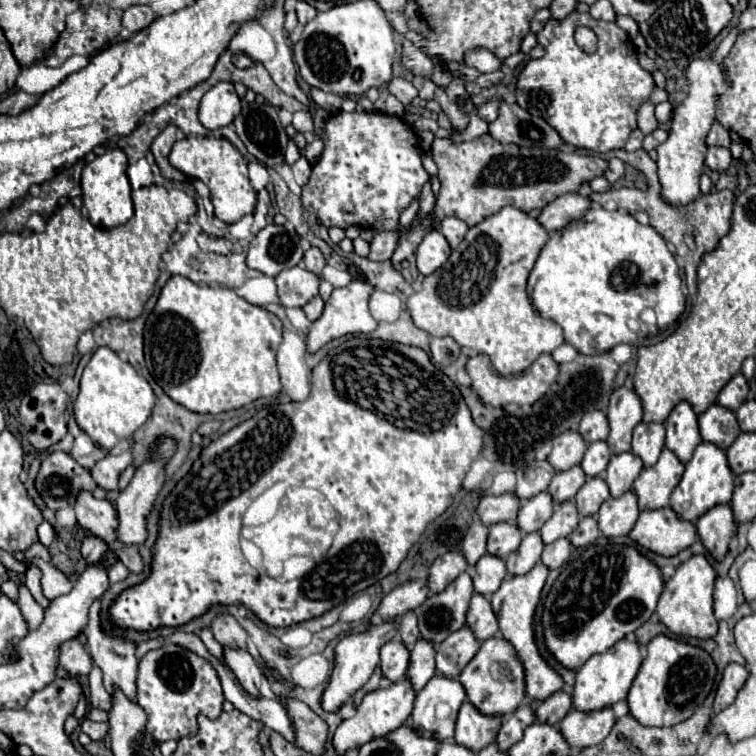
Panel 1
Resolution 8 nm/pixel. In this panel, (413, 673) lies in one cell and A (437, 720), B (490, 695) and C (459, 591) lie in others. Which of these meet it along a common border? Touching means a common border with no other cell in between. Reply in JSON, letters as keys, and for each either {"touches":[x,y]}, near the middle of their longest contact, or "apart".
{"A":{"touches":[426,683]},"B":"apart","C":{"touches":[427,641]}}

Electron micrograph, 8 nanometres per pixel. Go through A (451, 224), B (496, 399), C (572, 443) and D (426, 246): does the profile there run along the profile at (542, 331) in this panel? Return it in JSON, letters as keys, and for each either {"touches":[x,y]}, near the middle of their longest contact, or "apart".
{"A":{"touches":[461,240]},"B":{"touches":[509,374]},"C":"apart","D":{"touches":[440,265]}}

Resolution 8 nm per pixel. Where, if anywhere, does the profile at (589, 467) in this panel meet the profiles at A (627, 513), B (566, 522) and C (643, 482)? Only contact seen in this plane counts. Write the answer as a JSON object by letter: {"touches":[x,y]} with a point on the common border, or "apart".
{"A":"apart","B":"apart","C":"apart"}

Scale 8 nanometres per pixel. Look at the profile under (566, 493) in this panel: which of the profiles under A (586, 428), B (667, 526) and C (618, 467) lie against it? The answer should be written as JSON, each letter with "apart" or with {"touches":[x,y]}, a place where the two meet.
{"A":"apart","B":"apart","C":"apart"}

